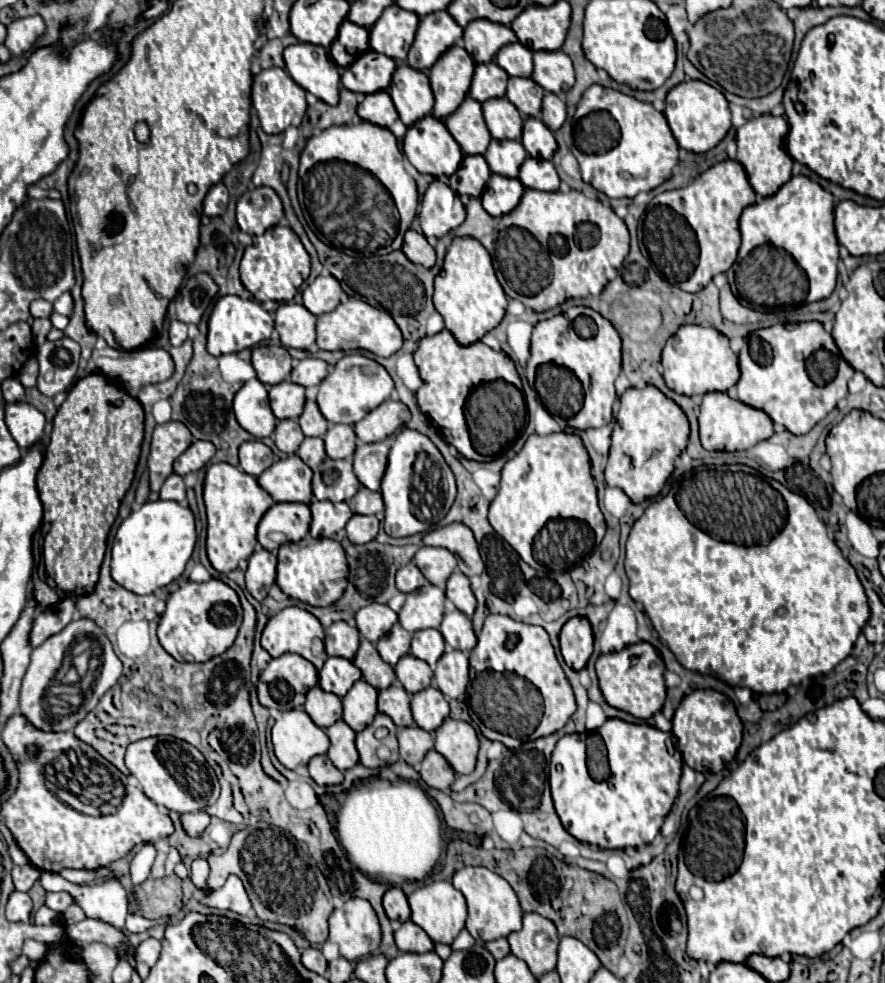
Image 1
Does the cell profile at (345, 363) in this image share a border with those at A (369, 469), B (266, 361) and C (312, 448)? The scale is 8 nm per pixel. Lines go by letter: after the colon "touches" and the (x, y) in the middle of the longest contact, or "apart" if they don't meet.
A: apart
B: apart
C: apart

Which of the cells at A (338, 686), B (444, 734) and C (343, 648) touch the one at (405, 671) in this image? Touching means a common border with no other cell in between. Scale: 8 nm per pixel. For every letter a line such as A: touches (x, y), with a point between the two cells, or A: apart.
A: apart
B: apart
C: apart

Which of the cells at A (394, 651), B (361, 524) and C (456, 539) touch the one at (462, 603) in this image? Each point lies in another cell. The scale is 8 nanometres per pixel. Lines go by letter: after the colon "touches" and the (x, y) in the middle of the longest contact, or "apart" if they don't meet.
A: apart
B: apart
C: touches (461, 571)

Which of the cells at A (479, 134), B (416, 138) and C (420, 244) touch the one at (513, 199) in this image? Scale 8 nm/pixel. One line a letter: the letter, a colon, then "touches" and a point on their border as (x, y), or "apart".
A: apart
B: apart
C: apart

